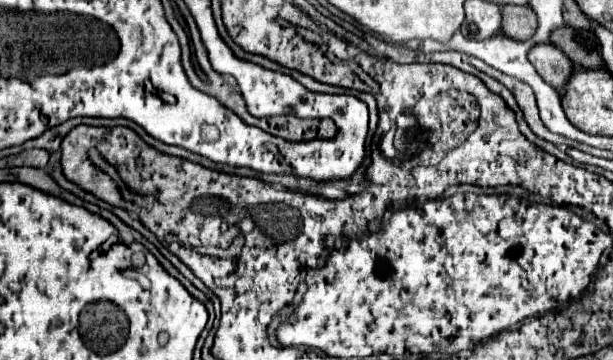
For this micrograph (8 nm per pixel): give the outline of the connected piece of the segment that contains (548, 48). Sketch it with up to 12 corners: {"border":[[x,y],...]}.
{"border":[[550,43],[530,49],[528,61],[556,91],[568,83],[572,63]]}

